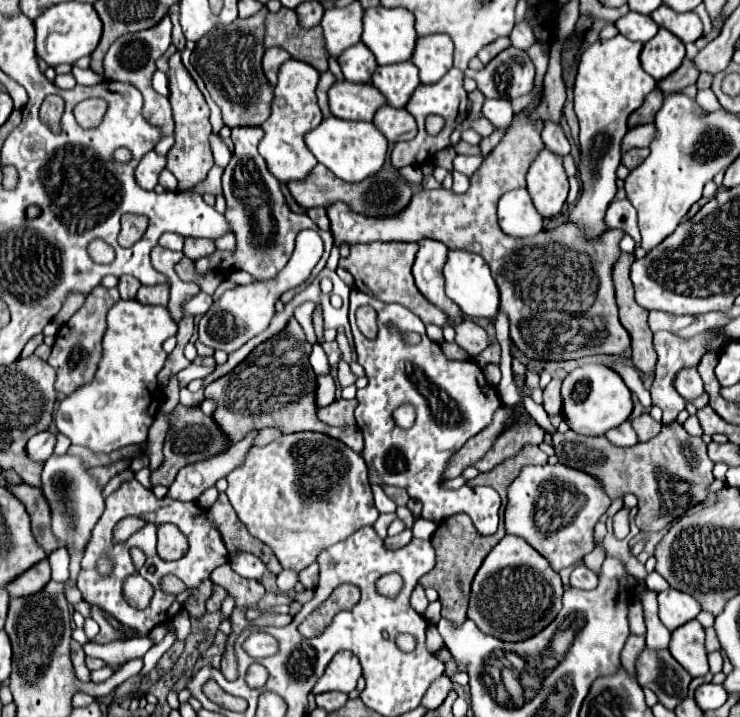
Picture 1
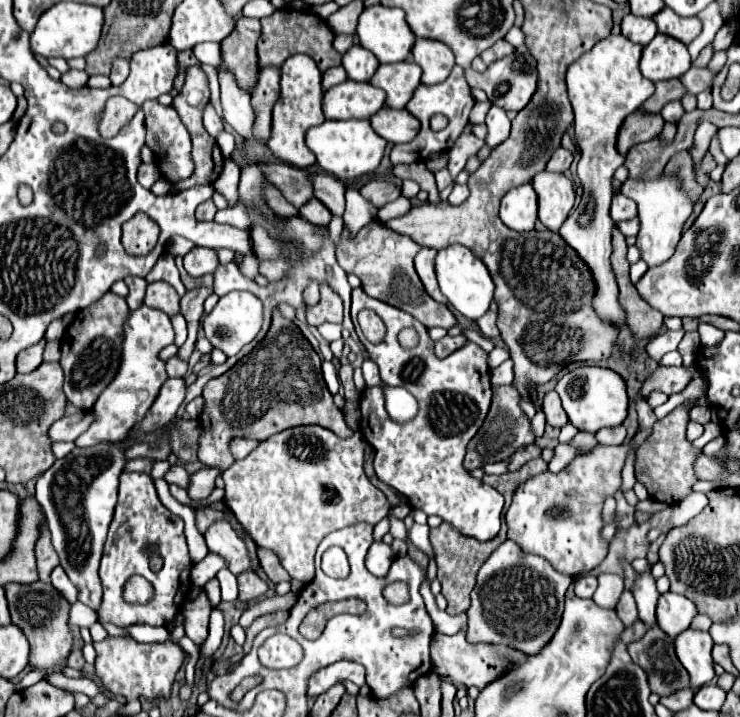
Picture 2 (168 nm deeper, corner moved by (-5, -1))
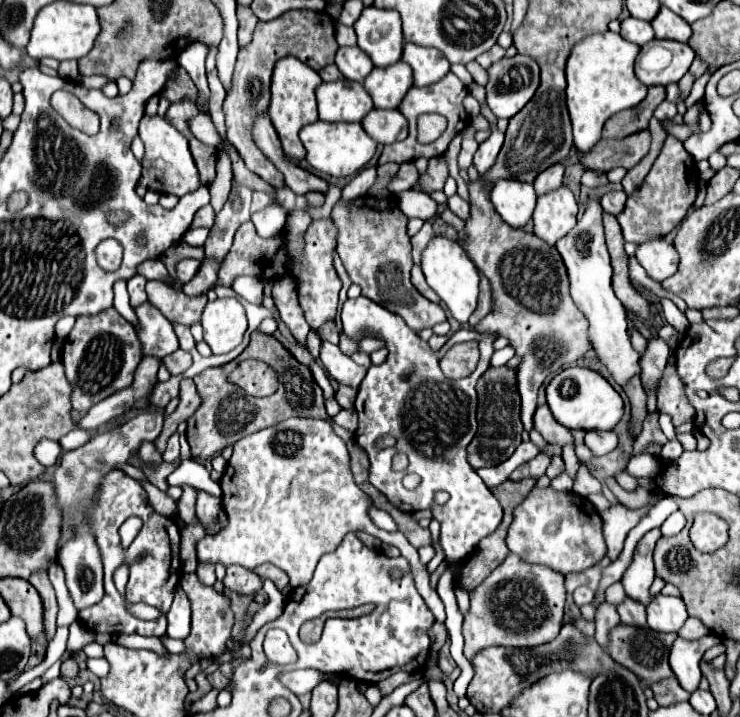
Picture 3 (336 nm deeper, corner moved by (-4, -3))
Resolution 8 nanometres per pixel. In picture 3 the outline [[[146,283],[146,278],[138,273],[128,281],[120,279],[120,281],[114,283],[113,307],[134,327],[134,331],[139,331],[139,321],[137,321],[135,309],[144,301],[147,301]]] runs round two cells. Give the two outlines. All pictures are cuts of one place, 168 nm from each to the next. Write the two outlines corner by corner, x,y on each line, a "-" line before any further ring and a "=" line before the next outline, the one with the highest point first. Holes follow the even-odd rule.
138,273
132,276
127,281
127,292
129,294
129,302
132,308
140,306
144,301
147,301
147,294
145,290
145,284
147,283
144,276
=
120,279
120,281
114,283
113,307
116,308
116,311
134,327
134,331
139,331
139,321
137,321
135,308
132,308
129,302
127,280

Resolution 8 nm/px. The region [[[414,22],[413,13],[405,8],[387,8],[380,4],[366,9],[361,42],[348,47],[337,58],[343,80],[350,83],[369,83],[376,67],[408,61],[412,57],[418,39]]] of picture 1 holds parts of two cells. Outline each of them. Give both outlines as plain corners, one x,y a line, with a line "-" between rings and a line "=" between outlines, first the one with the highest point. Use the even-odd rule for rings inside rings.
382,4
368,8
364,11
361,42
372,51
379,66
408,61
418,39
414,22
413,13
405,8
387,8
=
364,43
348,47
337,58
343,74
343,80
350,83
369,83
372,72
378,67
372,51

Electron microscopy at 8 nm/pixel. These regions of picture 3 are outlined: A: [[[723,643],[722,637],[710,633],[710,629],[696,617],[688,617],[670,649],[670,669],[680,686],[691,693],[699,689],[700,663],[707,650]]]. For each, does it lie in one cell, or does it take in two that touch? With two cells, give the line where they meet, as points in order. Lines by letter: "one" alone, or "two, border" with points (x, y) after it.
A: two, border (709, 633), (697, 639), (677, 637)

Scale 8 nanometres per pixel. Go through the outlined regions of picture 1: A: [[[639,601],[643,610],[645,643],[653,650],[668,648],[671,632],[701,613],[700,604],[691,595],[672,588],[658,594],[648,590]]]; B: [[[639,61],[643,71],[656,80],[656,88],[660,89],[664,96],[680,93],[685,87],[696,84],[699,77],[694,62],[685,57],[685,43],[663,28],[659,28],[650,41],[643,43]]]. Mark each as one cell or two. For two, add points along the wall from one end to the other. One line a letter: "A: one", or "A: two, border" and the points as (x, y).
A: two, border (657, 594), (657, 616), (671, 631)
B: two, border (685, 57), (670, 74), (656, 82)

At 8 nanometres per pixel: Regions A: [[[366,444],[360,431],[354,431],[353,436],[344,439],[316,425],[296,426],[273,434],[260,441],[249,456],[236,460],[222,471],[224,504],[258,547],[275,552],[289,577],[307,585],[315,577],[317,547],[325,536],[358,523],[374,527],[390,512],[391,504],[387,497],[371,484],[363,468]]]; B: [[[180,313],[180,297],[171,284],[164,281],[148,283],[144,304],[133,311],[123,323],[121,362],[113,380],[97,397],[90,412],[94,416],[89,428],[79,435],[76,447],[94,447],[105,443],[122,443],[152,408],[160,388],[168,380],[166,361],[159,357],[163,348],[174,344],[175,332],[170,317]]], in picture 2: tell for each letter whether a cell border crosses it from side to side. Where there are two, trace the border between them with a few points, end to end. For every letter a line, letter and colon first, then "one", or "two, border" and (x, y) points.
A: one
B: two, border (144, 303), (150, 307), (160, 309), (170, 316)

